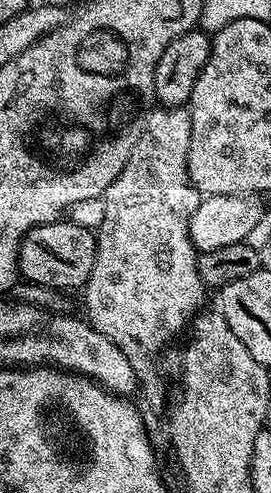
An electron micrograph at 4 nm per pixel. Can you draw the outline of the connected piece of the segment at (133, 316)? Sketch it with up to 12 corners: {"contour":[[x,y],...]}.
{"contour":[[157,105],[102,196],[86,321],[145,400],[201,313],[190,112]]}

